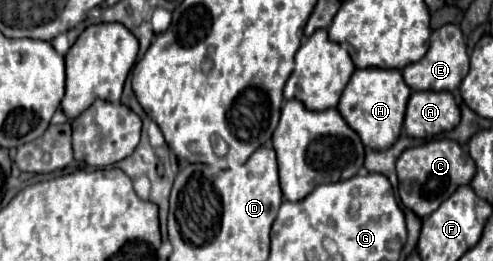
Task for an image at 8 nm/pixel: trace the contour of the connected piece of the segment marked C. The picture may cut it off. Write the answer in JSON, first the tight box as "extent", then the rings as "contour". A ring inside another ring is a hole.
{"extent":[396,139,476,217],"contour":[[[432,139],[418,147],[410,147],[396,161],[400,201],[418,217],[428,217],[444,199],[448,199],[448,195],[452,195],[458,187],[468,185],[474,171],[476,167],[472,157],[452,139]]]}

